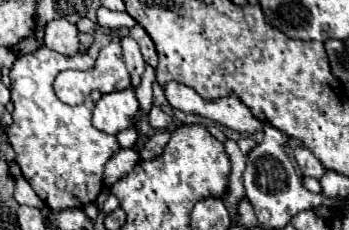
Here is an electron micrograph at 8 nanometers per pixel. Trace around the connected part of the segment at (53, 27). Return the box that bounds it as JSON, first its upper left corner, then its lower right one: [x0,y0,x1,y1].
[44,18,78,56]

